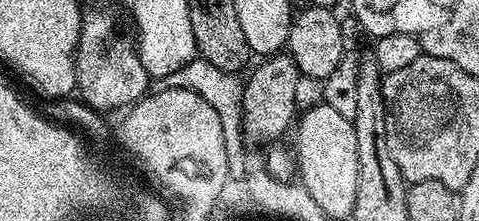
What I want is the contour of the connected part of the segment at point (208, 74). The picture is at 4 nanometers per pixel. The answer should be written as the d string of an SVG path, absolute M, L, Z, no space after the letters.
M197 56L187 66L180 67L174 73L156 77L152 81L151 88L153 92L171 89L191 90L207 101L218 114L220 125L223 126L223 138L224 144L227 146L230 177L236 178L237 176L241 178L246 174L249 162L245 154L247 145L243 138L241 108L244 83L236 73L219 70L217 66L212 66L211 63Z

